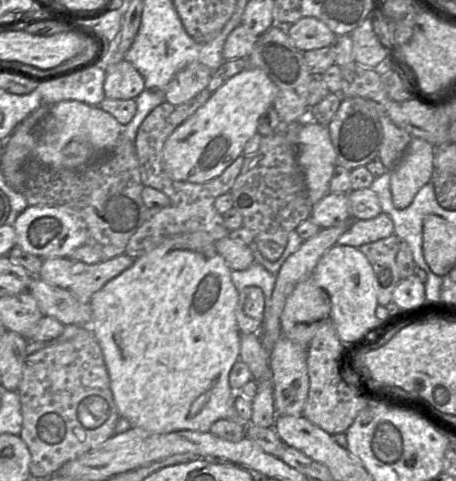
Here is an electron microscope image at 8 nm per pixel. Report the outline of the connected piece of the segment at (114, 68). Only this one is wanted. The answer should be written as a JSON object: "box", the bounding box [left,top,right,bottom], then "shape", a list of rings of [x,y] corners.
{"box":[102,59,145,99],"shape":[[[123,59],[116,64],[102,64],[106,77],[104,94],[110,99],[136,99],[145,88],[144,78],[139,71],[127,60]]]}

